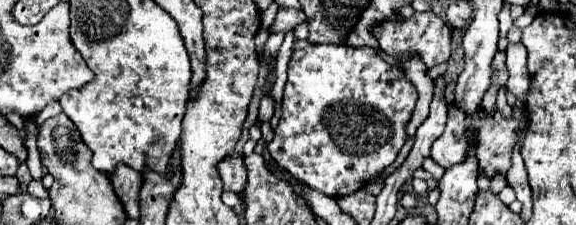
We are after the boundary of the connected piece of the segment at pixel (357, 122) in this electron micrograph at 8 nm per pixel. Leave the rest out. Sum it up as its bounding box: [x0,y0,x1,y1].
[267,44,417,198]

